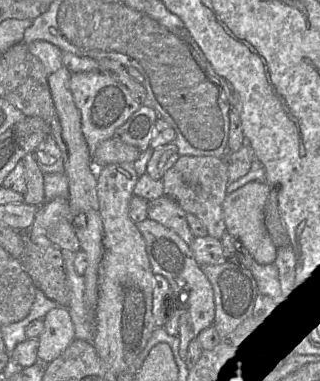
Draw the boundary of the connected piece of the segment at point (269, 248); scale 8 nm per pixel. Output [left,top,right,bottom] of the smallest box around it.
[222,181,277,265]

